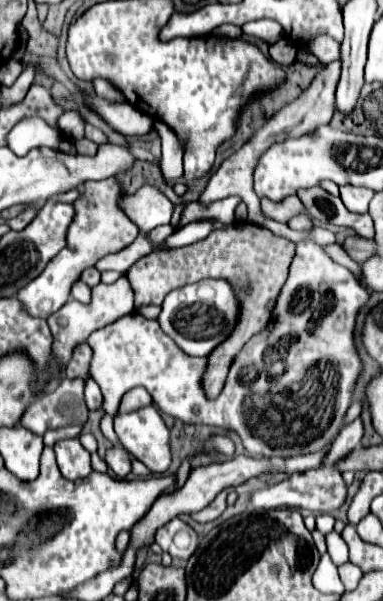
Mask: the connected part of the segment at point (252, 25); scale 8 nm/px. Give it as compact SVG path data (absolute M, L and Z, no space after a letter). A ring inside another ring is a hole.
M269 19L250 21L244 24L241 29L244 34L262 39L269 45L277 42L284 36L283 29L279 23Z

